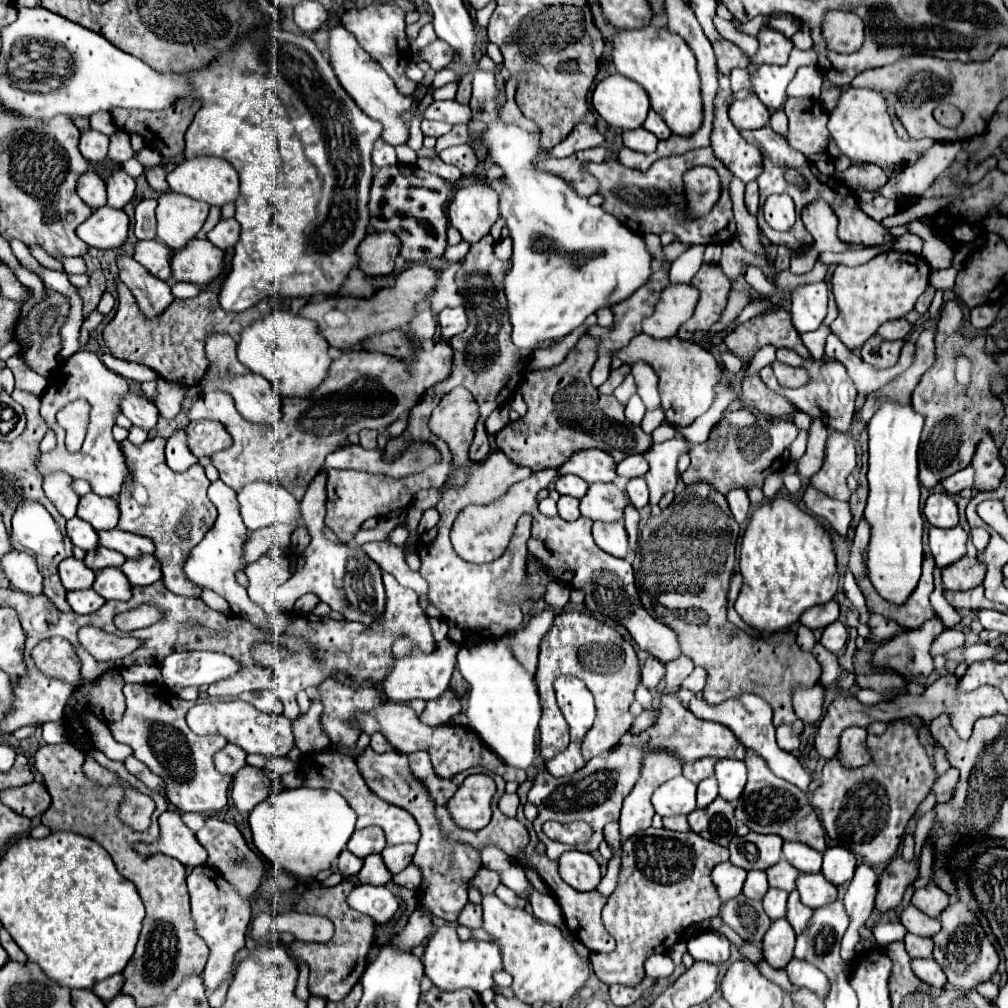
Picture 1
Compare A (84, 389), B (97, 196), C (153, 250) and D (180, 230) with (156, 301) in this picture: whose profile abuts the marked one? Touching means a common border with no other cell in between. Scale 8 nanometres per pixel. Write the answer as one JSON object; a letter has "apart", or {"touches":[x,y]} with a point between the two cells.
{"A":"apart","B":"apart","C":{"touches":[149,271]},"D":"apart"}

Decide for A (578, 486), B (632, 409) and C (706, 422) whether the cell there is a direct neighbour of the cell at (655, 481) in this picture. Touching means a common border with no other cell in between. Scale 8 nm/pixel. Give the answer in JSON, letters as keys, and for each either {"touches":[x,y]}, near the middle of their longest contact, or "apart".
{"A":"apart","B":"apart","C":{"touches":[684,439]}}

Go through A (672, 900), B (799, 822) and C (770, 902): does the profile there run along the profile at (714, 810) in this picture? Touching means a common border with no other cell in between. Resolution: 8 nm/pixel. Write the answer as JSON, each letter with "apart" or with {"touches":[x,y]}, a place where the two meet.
{"A":{"touches":[708,839]},"B":{"touches":[734,814]},"C":"apart"}

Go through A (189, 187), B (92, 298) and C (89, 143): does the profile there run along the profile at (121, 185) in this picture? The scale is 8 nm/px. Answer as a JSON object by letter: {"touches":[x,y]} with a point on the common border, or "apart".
{"A":"apart","B":"apart","C":"apart"}

